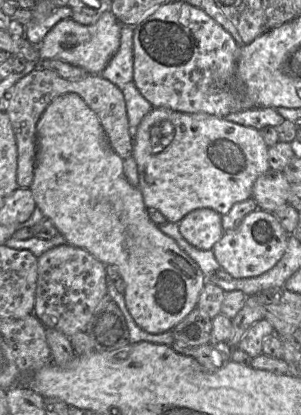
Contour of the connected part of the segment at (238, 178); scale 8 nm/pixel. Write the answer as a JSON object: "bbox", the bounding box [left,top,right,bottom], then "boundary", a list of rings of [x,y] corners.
{"bbox":[132,108,268,224],"boundary":[[[153,108],[141,120],[133,138],[132,157],[138,169],[138,188],[148,209],[158,210],[169,223],[178,224],[191,211],[208,208],[221,216],[232,206],[252,198],[255,181],[267,172],[268,147],[255,128],[245,127],[223,117],[204,113],[188,114],[167,108]]]}

